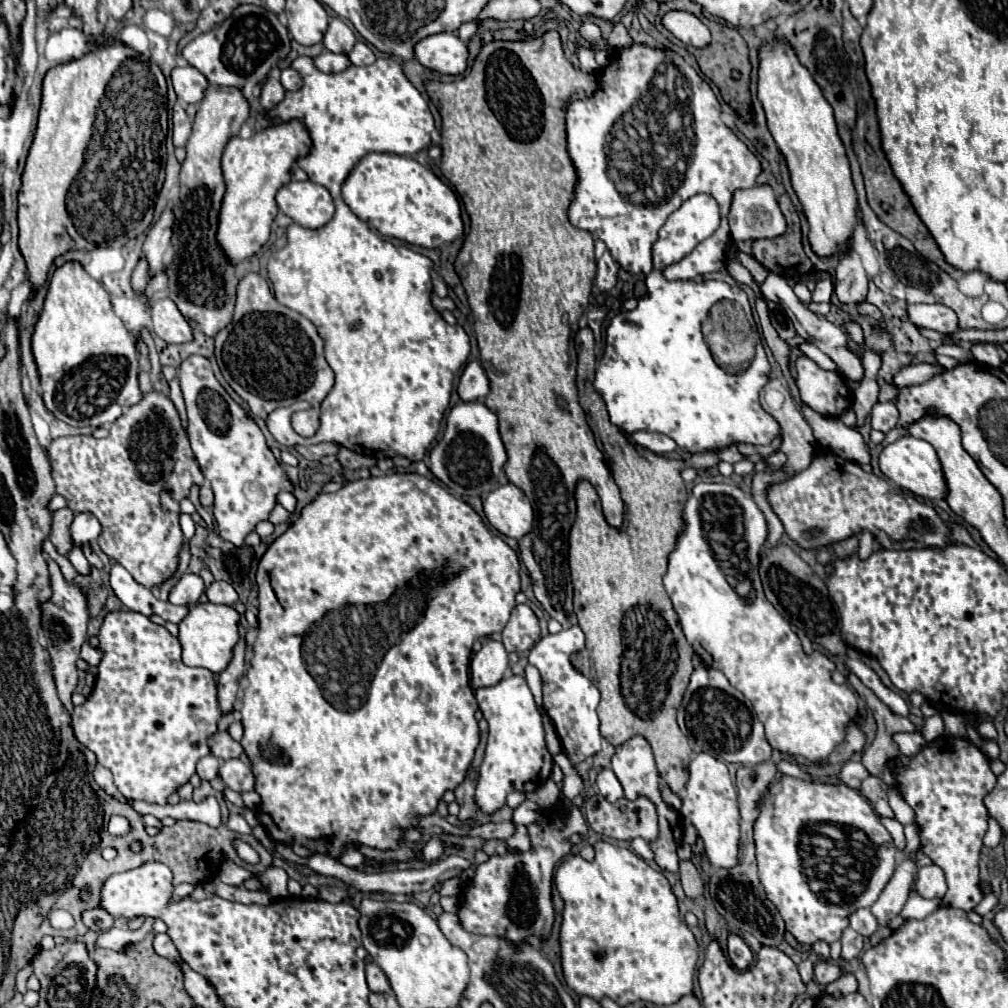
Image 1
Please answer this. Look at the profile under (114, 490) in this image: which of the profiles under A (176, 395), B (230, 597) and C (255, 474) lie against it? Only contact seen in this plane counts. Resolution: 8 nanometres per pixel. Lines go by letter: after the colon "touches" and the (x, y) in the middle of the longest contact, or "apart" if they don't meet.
A: touches (177, 413)
B: apart
C: touches (194, 457)

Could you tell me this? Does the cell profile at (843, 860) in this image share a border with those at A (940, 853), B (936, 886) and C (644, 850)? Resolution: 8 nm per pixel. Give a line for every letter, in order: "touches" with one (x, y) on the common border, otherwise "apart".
A: apart
B: apart
C: apart

